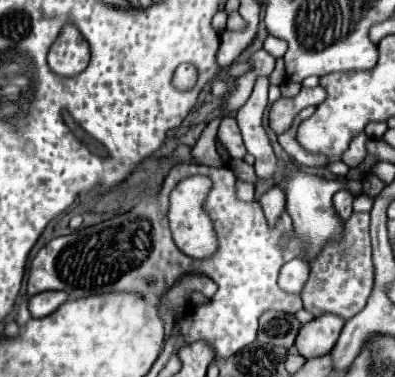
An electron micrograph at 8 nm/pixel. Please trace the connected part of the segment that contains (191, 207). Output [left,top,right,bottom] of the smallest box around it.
[167,176,217,260]

